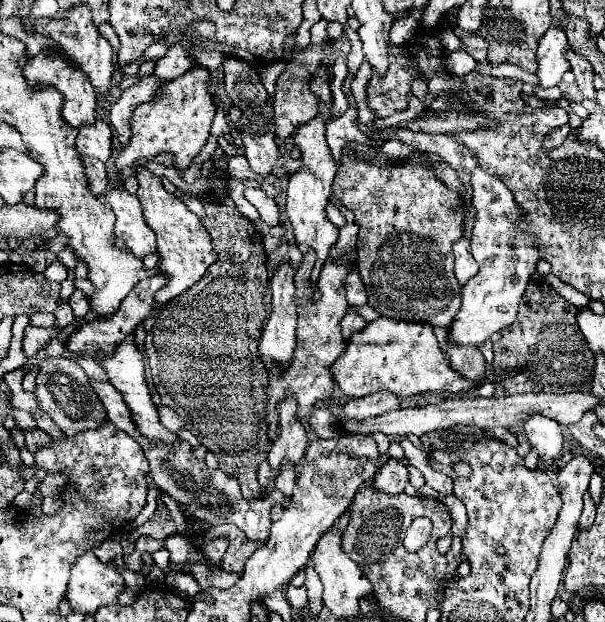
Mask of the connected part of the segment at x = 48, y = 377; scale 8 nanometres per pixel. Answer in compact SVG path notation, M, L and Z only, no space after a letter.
M51 357L45 361L39 371L37 371L37 389L35 397L43 411L57 423L57 427L65 435L77 435L79 431L85 429L99 429L103 423L107 423L107 411L101 405L99 397L95 395L89 377L85 371L79 367L79 363L61 359L61 357Z

